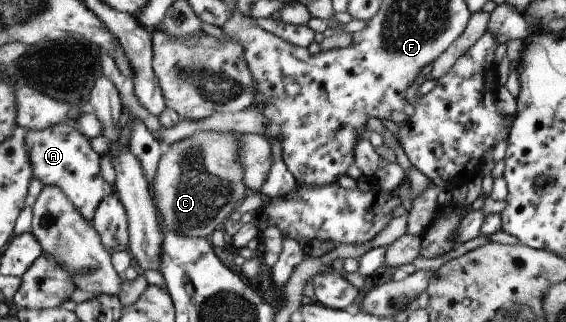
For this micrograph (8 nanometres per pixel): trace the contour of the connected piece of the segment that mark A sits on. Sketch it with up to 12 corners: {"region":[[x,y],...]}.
{"region":[[74,126],[28,130],[35,178],[93,222],[115,192]]}

